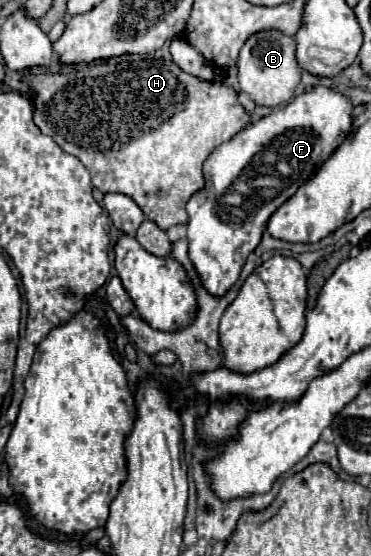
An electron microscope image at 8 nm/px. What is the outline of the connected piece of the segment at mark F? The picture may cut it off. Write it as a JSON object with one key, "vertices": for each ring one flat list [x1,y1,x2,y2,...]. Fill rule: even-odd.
{"vertices":[[316,86,296,96,286,108,276,110,274,114,264,116,254,124,248,124,232,140,210,152,202,168,204,188,198,190,186,204,190,216,188,220,190,260,198,268,202,284,206,284,208,292,214,292,214,296,222,296,222,292,228,292,228,288,238,280,246,256,254,252,256,246,260,244,266,222,274,214,274,210,278,210,298,190,298,186,302,186,320,168,320,164,334,152,334,148,338,148,338,144,350,134,352,110,354,106,344,94,332,88],[234,182,244,182,246,186,244,200,222,200,222,194,226,194,226,190]]}

